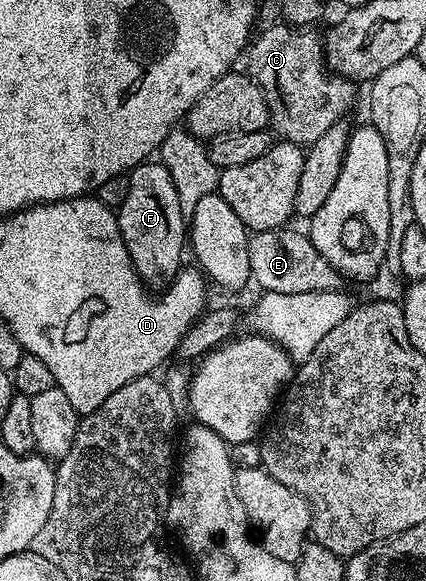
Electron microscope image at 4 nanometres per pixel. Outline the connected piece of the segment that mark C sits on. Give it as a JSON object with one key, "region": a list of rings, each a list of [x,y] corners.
{"region":[[[288,25],[280,26],[267,28],[258,39],[256,36],[248,44],[249,68],[247,68],[247,74],[259,85],[259,89],[267,101],[272,130],[286,143],[308,145],[319,141],[319,137],[323,137],[323,133],[327,133],[327,129],[331,129],[331,125],[340,123],[346,118],[345,114],[352,109],[353,98],[357,95],[356,89],[353,88],[356,86],[354,80],[345,79],[342,75],[334,75],[326,68],[323,39],[320,34],[316,35],[316,30],[298,29]]]}

